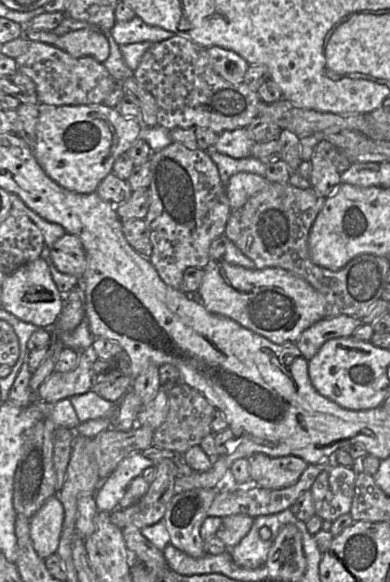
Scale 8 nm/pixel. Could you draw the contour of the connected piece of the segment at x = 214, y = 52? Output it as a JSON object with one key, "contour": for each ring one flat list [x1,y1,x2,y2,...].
{"contour":[[211,46,206,48,214,71,231,84,240,84,250,64,233,50]]}

